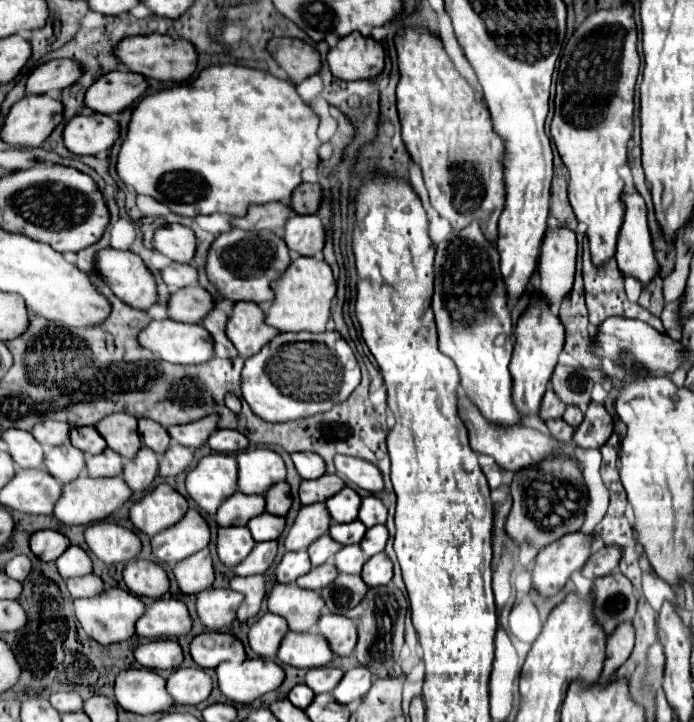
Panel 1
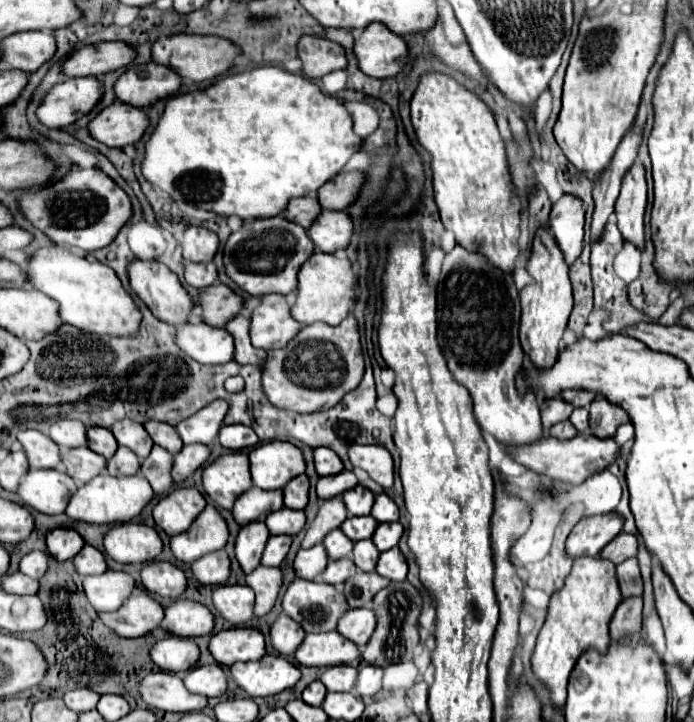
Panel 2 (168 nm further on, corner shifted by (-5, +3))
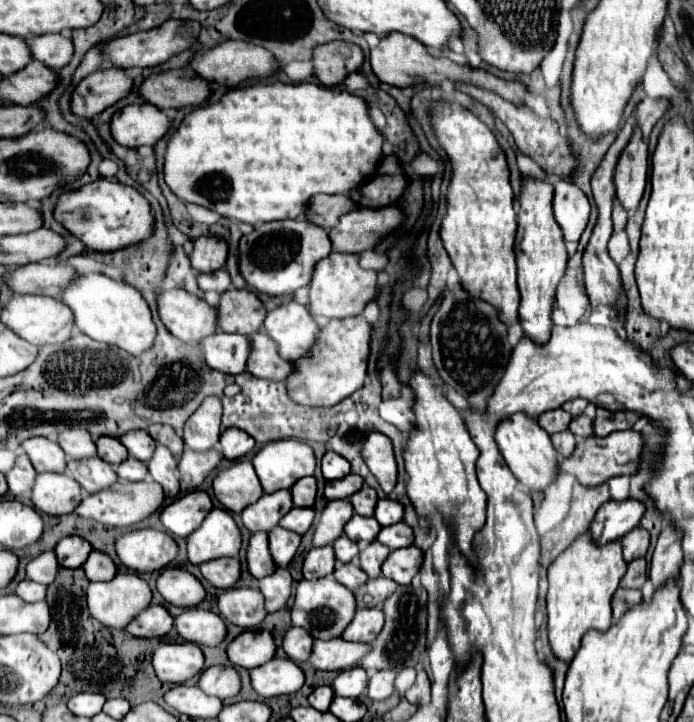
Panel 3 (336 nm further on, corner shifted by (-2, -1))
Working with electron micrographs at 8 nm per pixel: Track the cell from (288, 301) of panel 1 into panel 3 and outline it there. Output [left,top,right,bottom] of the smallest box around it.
[309,253,377,319]

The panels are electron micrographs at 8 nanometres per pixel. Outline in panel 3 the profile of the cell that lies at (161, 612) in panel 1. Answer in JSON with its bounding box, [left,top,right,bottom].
[175,607,227,645]

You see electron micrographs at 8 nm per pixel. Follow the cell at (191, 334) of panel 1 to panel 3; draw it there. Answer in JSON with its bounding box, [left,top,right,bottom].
[199,333,249,375]

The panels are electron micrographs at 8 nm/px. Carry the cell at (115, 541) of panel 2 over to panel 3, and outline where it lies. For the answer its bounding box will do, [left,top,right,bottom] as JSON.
[115,529,177,573]

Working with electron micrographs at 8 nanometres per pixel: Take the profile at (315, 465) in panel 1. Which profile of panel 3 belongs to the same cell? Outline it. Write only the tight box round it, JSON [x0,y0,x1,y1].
[321,451,351,481]

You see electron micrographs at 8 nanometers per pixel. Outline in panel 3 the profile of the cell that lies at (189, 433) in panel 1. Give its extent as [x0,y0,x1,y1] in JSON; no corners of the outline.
[183,397,221,451]

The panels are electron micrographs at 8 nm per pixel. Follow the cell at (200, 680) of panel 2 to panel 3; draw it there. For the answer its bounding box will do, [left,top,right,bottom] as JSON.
[197,665,241,699]

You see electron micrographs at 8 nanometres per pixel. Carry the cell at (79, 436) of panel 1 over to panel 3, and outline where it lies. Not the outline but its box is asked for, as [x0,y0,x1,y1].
[95,437,127,465]

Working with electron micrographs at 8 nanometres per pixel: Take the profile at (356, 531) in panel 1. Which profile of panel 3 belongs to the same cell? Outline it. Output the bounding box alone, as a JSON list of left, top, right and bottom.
[345,517,381,543]

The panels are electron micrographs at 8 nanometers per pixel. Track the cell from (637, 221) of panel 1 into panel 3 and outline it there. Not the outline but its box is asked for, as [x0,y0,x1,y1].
[615,131,647,213]

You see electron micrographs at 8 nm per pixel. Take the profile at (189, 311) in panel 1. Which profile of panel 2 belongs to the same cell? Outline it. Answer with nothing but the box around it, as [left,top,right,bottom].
[200,283,244,327]

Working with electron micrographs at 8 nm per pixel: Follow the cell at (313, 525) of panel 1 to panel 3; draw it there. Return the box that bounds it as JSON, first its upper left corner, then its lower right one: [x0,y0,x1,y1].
[313,499,355,547]

